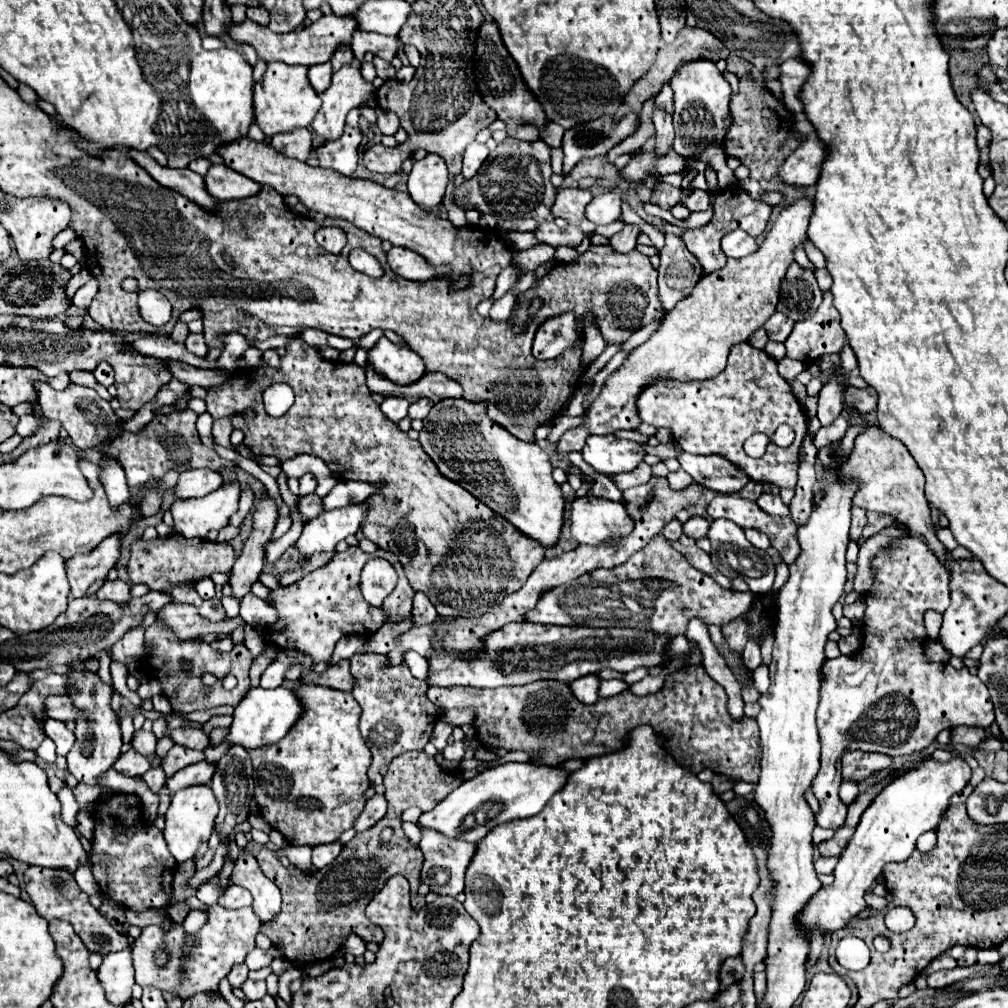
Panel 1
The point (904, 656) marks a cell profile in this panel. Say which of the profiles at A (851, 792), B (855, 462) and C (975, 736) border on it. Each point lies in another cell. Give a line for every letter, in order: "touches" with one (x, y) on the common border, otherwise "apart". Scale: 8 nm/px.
A: touches (839, 794)
B: touches (933, 553)
C: touches (970, 726)

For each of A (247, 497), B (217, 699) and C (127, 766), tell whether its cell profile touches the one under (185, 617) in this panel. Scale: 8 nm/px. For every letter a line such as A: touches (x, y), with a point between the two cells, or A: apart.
A: apart
B: touches (173, 634)
C: apart

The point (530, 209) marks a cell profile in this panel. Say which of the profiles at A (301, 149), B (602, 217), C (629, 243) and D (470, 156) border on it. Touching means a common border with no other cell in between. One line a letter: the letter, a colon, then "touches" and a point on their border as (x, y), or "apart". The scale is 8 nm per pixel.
A: apart
B: apart
C: apart
D: touches (479, 168)

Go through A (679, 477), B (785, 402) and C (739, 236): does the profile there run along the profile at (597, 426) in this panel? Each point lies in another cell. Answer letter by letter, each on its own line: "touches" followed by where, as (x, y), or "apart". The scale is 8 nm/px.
A: apart
B: touches (684, 380)
C: touches (743, 256)

